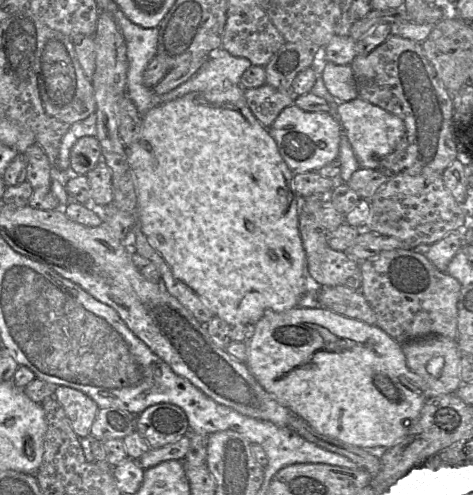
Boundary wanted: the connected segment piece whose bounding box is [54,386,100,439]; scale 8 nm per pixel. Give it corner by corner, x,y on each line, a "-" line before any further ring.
65,386
57,387
54,398
62,405
76,435
80,439
91,436
91,427
100,410
97,403
83,392

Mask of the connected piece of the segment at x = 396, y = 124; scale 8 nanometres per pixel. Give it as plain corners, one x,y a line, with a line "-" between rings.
359,97
339,103
337,112
342,131
362,168
377,169
380,162
396,149
406,131
401,118

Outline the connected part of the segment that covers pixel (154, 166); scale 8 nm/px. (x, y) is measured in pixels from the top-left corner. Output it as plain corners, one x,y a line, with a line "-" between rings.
241,85
225,89
190,92
150,109
142,117
139,139
130,147
126,147
126,151
137,195
138,223
150,245
169,265
173,277
189,286
209,307
214,317
226,321
231,326
254,325
266,311
280,313
298,306
309,286
307,258
299,232
299,195
293,187
294,173
283,160
269,128
265,128
248,107
244,95
246,89

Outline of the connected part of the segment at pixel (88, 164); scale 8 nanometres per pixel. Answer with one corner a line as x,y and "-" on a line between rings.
83,136
71,148
69,174
87,175
101,160
102,150
97,137

